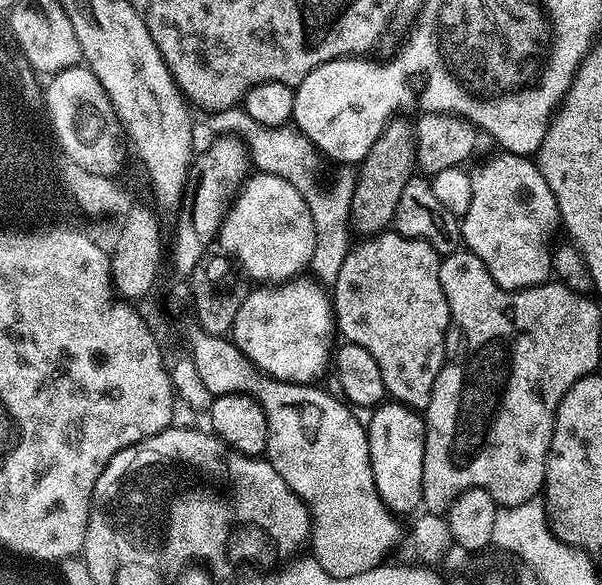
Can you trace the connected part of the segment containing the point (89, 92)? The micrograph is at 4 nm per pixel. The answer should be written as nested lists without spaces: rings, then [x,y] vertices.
[[[75,67],[55,73],[47,81],[50,82],[45,82],[44,85],[44,113],[46,117],[50,116],[54,137],[62,148],[61,156],[76,163],[77,166],[84,167],[94,175],[113,178],[122,169],[122,160],[126,157],[128,145],[124,140],[122,122],[119,121],[114,104],[108,99],[100,79],[96,79],[96,75],[89,67]]]

